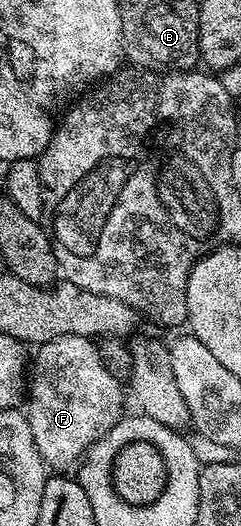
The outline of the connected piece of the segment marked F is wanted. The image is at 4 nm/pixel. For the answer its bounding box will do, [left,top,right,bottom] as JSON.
[24,338,124,471]

